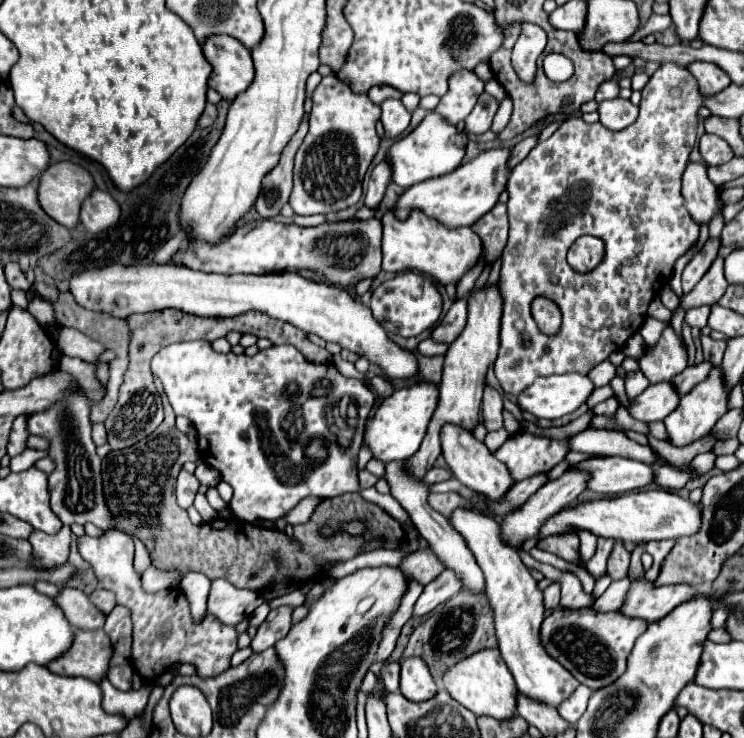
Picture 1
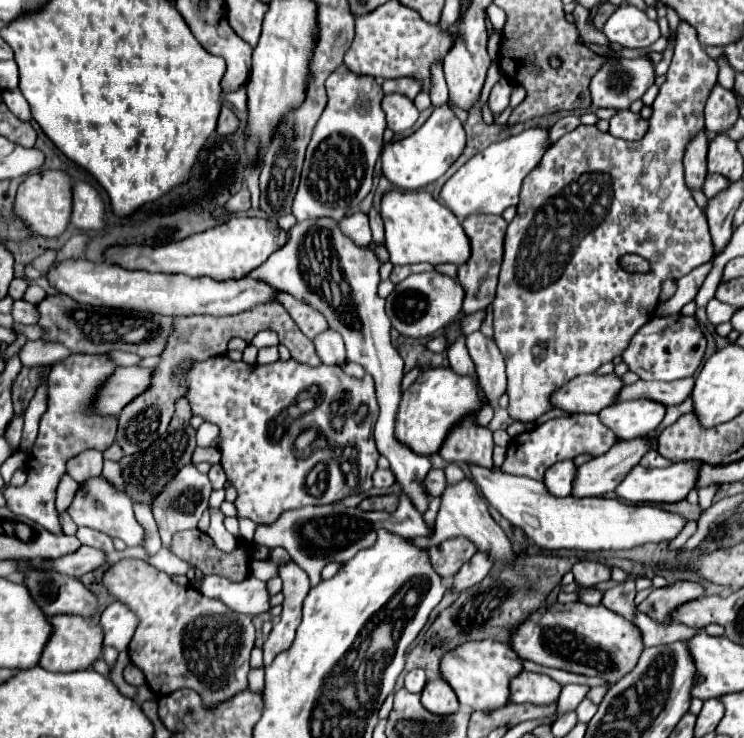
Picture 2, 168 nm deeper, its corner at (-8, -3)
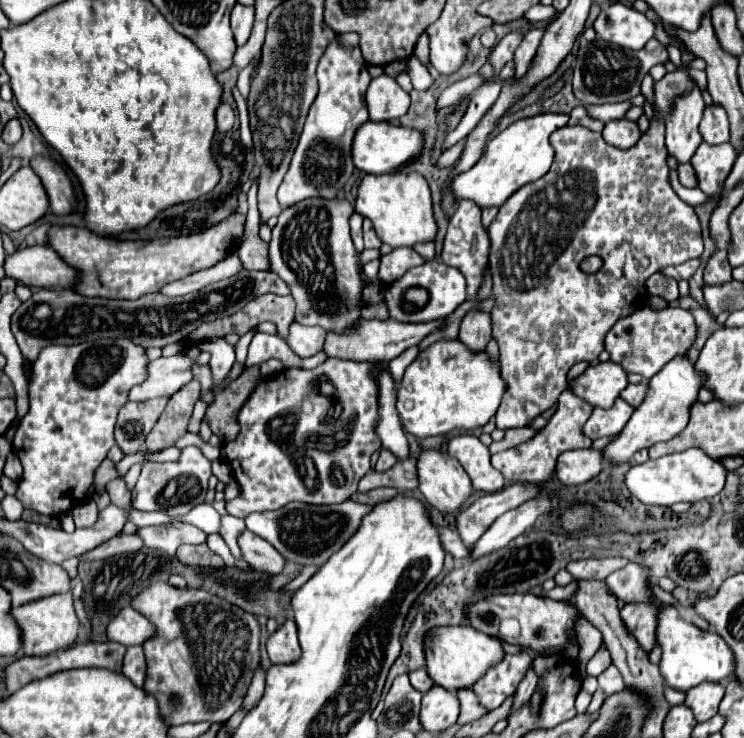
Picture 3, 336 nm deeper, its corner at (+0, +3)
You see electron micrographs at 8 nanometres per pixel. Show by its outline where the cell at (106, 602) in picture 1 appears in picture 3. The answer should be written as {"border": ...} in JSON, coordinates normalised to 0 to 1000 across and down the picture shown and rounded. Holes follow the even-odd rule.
{"border":[[[167,822],[156,836],[148,839],[142,850],[142,863],[145,869],[159,869],[169,877],[175,874],[191,874],[194,866],[204,863],[207,852],[199,844],[196,836],[191,836],[183,825]]]}

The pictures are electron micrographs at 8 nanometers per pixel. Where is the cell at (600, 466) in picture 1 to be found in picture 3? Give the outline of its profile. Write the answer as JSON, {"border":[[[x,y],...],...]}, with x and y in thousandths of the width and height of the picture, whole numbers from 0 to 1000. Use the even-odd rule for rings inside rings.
{"border":[[[925,608],[917,614],[903,614],[887,622],[874,622],[863,630],[849,630],[839,644],[839,654],[844,665],[860,676],[866,684],[892,684],[901,687],[911,679],[941,679],[954,676],[970,665],[976,652],[976,636],[968,625],[954,622],[941,608]]]}

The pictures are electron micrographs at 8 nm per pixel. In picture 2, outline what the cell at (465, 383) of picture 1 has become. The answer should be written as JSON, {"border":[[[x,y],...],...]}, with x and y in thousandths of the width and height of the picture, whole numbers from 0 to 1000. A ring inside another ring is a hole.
{"border":[[[624,568],[618,576],[608,581],[602,595],[597,598],[591,617],[597,622],[610,622],[610,627],[632,627],[653,636],[664,636],[661,630],[661,587],[653,579],[642,579],[640,568]]]}

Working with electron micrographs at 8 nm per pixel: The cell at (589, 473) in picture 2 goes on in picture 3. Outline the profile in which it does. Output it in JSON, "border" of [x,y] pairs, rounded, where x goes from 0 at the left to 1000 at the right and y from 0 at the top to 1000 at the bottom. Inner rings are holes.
{"border":[[[909,484],[909,489],[901,489],[887,508],[882,508],[876,516],[871,516],[871,538],[866,546],[849,560],[841,579],[809,608],[809,619],[820,630],[836,630],[852,619],[860,608],[874,608],[879,600],[898,598],[909,592],[922,576],[925,576],[925,554],[935,543],[938,527],[941,527],[941,511],[933,505],[933,495],[922,484]]]}

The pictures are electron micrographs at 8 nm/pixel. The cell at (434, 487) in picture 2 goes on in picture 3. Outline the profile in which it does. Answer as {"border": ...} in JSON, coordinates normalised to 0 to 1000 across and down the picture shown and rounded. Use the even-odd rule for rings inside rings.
{"border":[[[554,619],[548,625],[535,625],[527,636],[516,638],[516,641],[505,641],[497,638],[495,644],[489,644],[484,649],[481,665],[492,668],[508,660],[530,660],[535,665],[559,665],[562,663],[562,633],[559,633],[562,622]]]}

